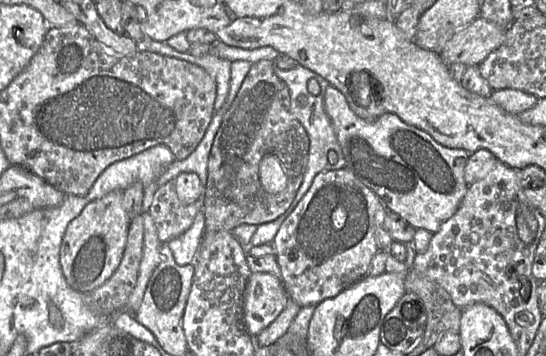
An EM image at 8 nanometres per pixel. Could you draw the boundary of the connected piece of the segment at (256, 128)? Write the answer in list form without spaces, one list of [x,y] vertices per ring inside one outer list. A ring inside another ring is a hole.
[[[270,60],[252,64],[214,137],[202,207],[206,233],[233,231],[241,224],[258,226],[277,219],[289,208],[303,181],[309,159],[309,137],[282,105],[281,80],[274,68]],[[266,154],[279,158],[287,176],[287,186],[278,194],[268,193],[260,182],[259,164]]]

